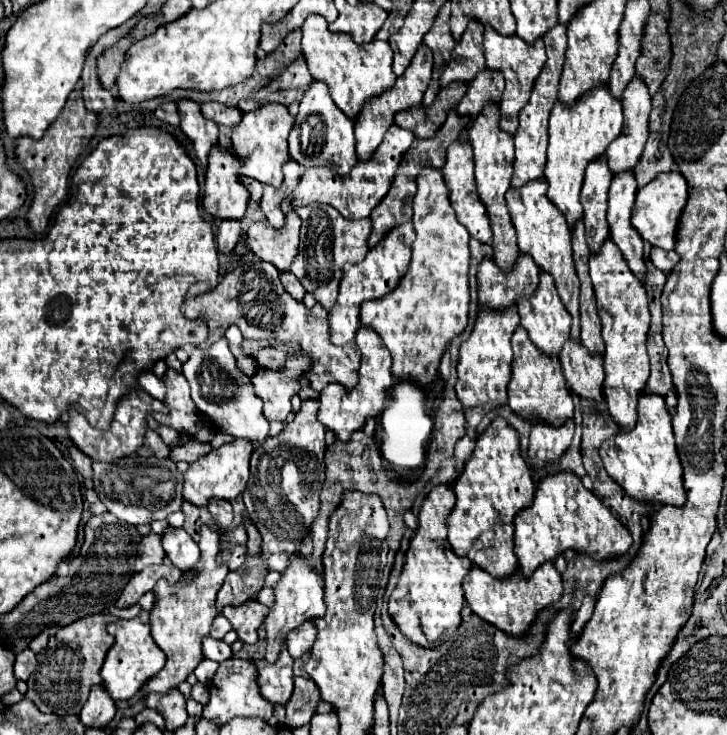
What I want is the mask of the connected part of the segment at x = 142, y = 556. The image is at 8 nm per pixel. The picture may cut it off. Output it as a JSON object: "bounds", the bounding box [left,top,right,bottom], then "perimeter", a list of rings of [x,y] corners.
{"bounds":[135,534,165,572],"perimeter":[[[149,534],[141,540],[135,572],[141,572],[145,566],[151,566],[151,564],[163,564],[163,558],[165,558],[165,550],[161,546],[161,536]]]}

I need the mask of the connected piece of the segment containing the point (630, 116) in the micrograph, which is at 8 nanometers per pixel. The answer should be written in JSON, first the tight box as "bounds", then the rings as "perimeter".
{"bounds":[605,76,651,174],"perimeter":[[[635,76],[629,82],[627,90],[623,92],[625,126],[621,136],[611,142],[605,154],[611,174],[633,170],[641,160],[645,142],[649,138],[649,112],[651,112],[651,98],[645,88],[647,86]]]}

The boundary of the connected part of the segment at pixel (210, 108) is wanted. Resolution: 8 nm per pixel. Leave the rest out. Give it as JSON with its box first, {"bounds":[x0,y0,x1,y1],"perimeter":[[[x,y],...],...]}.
{"bounds":[201,102,241,126],"perimeter":[[[217,102],[203,104],[201,110],[205,112],[205,118],[211,118],[215,124],[221,124],[221,126],[235,126],[241,120],[241,112],[237,108],[225,108]]]}

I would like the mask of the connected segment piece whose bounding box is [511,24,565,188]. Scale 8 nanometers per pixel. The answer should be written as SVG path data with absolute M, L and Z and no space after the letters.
M557 24L551 32L547 32L545 40L545 50L547 50L547 62L545 68L541 70L531 98L527 106L519 114L519 130L515 134L515 174L511 180L513 188L523 186L525 182L539 180L543 178L543 168L545 168L545 152L547 152L547 124L549 124L549 114L553 110L553 104L557 102L557 82L561 78L561 66L565 62L565 26Z

